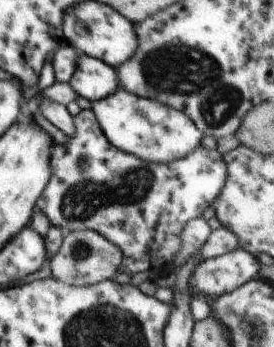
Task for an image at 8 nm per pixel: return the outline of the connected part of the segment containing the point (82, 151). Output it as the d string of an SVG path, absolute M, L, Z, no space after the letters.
M82 109L73 121L73 135L64 144L53 144L51 148L50 178L37 200L37 207L48 217L51 225L65 233L94 231L115 244L123 254L120 272L130 276L144 270L152 270L154 277L168 274L173 269L172 259L181 247L183 226L190 219L202 216L225 185L227 166L223 155L216 149L200 146L178 160L167 163L145 161L116 148L106 138L92 109Z

